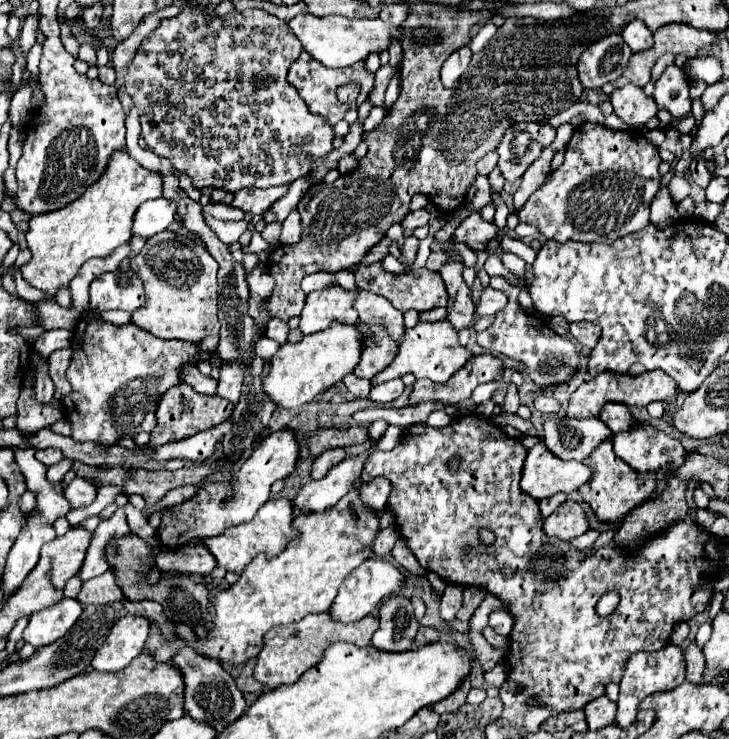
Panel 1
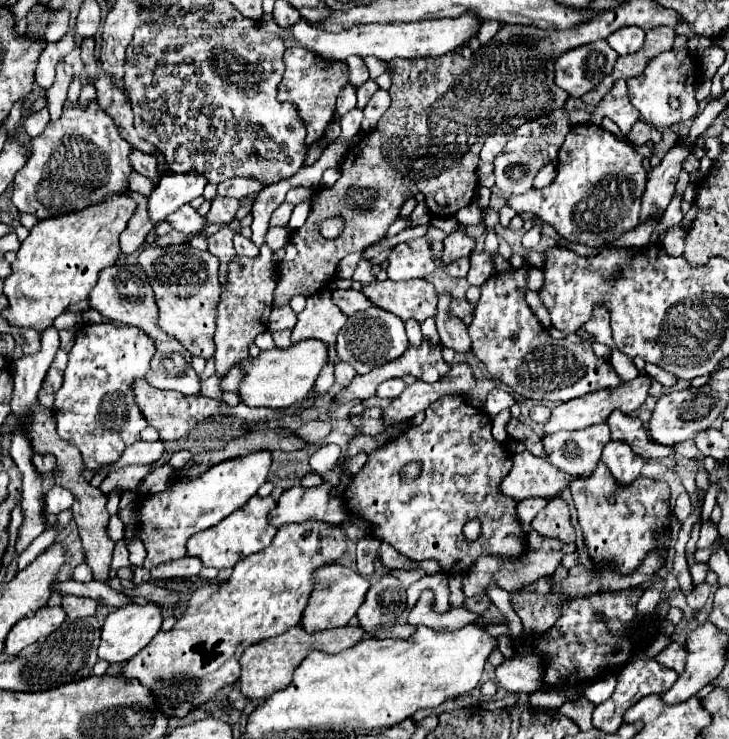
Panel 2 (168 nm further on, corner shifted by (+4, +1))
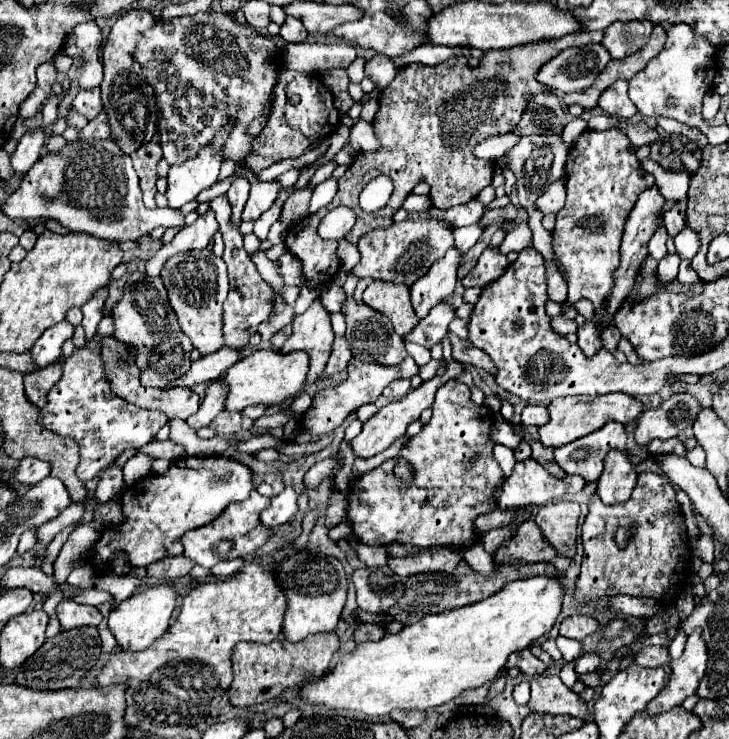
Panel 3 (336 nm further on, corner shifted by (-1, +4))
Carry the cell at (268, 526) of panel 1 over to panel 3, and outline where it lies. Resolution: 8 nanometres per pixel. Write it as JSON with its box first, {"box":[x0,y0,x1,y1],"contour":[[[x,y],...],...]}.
{"box":[182,490,270,568],"contour":[[[256,490],[248,496],[248,500],[228,504],[228,508],[212,520],[212,524],[204,524],[200,528],[188,530],[182,536],[184,544],[184,556],[190,558],[194,564],[200,564],[202,568],[212,568],[218,560],[234,560],[246,554],[254,554],[262,544],[266,544],[270,530],[260,524],[260,512],[270,506],[270,498],[260,496]]]}

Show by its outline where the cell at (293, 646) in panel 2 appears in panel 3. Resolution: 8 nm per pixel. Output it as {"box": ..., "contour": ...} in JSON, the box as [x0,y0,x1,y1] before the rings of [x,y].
{"box":[230,632,340,708],"contour":[[[320,632],[306,636],[300,642],[286,642],[282,638],[270,644],[248,644],[240,642],[232,650],[232,670],[234,680],[230,684],[230,704],[234,708],[248,708],[254,704],[262,704],[280,696],[284,690],[304,682],[306,678],[322,676],[328,670],[334,652],[338,650],[340,640],[334,632]]]}

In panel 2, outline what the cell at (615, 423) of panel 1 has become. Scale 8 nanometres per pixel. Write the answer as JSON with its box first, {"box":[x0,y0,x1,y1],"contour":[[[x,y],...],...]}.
{"box":[607,411,673,459],"contour":[[[613,411],[607,419],[609,423],[609,429],[611,429],[611,435],[613,439],[621,439],[621,441],[627,441],[631,445],[631,449],[641,455],[641,457],[647,457],[647,459],[657,459],[657,457],[667,457],[673,453],[673,449],[665,447],[665,445],[659,445],[655,443],[645,425],[641,423],[641,419],[637,417],[631,417],[631,415],[623,415],[621,411]]]}

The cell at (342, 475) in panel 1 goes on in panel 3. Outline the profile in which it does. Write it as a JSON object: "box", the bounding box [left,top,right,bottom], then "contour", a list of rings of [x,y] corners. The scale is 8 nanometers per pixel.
{"box":[260,488,298,528],"contour":[[[284,488],[278,496],[272,498],[270,508],[260,514],[260,522],[266,528],[276,528],[276,526],[286,524],[298,512],[296,498],[298,498],[298,494],[292,488]]]}

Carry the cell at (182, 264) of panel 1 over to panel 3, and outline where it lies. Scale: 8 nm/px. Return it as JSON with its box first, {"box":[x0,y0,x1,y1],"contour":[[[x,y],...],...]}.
{"box":[162,248,228,356],"contour":[[[206,248],[182,252],[166,262],[162,270],[162,282],[168,290],[168,300],[178,316],[180,328],[192,340],[194,348],[204,356],[220,350],[224,346],[222,302],[226,300],[228,294],[228,276],[224,260],[216,258]]]}

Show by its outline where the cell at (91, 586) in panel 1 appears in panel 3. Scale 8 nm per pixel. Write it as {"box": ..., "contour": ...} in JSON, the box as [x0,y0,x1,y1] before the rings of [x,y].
{"box":[56,598,102,630],"contour":[[[68,598],[56,606],[56,614],[60,620],[60,630],[76,626],[98,626],[102,622],[102,614],[98,612],[98,608],[76,604]]]}

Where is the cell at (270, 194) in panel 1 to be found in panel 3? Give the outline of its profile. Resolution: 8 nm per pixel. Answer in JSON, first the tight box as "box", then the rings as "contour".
{"box":[146,210,218,276],"contour":[[[208,210],[204,216],[200,216],[192,226],[184,226],[174,238],[172,242],[164,244],[156,256],[152,256],[146,262],[146,274],[148,276],[160,276],[164,264],[176,256],[178,252],[186,252],[186,250],[200,250],[206,248],[210,238],[214,236],[214,232],[218,230],[218,222],[214,218],[214,212]]]}

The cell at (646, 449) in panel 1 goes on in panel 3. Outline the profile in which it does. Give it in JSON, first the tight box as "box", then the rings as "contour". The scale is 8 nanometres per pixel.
{"box":[598,450,636,504],"contour":[[[612,450],[606,456],[604,472],[598,480],[598,496],[604,504],[626,502],[636,486],[636,470],[628,460],[626,450]]]}

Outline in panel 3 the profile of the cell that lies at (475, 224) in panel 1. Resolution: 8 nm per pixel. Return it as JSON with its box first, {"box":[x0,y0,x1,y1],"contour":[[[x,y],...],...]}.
{"box":[410,248,460,318],"contour":[[[450,248],[442,260],[432,264],[426,276],[416,280],[416,284],[410,286],[410,300],[412,308],[418,318],[428,316],[432,306],[440,304],[444,298],[448,298],[454,292],[456,286],[456,270],[460,264],[460,254],[456,248]]]}

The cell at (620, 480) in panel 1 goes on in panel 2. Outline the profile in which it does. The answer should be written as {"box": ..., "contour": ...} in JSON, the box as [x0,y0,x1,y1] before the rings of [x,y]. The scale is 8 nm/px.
{"box":[571,461,669,573],"contour":[[[599,461],[593,475],[571,483],[571,495],[577,507],[579,525],[585,535],[585,545],[591,559],[599,567],[615,563],[619,573],[633,573],[643,557],[657,547],[657,529],[669,523],[669,487],[663,481],[639,477],[635,483],[623,487],[611,479],[611,473]]]}

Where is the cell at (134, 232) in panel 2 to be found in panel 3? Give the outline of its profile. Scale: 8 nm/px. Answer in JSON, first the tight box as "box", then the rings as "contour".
{"box":[130,132,162,208],"contour":[[[158,132],[156,136],[140,146],[136,152],[130,154],[132,162],[134,162],[134,168],[138,172],[138,178],[140,178],[140,188],[142,188],[142,194],[144,194],[144,204],[146,208],[156,208],[156,202],[154,202],[154,196],[156,196],[156,164],[158,160],[162,158],[162,146],[160,146],[160,140],[158,140]]]}

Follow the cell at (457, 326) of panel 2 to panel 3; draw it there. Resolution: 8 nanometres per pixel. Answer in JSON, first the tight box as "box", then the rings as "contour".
{"box":[448,334,496,376],"contour":[[[448,334],[448,336],[450,336],[450,342],[454,346],[454,358],[460,364],[474,364],[474,366],[486,370],[488,374],[496,376],[496,366],[492,364],[492,360],[488,360],[488,354],[484,354],[478,348],[474,348],[472,344],[468,344],[468,340],[460,340],[454,334]]]}

